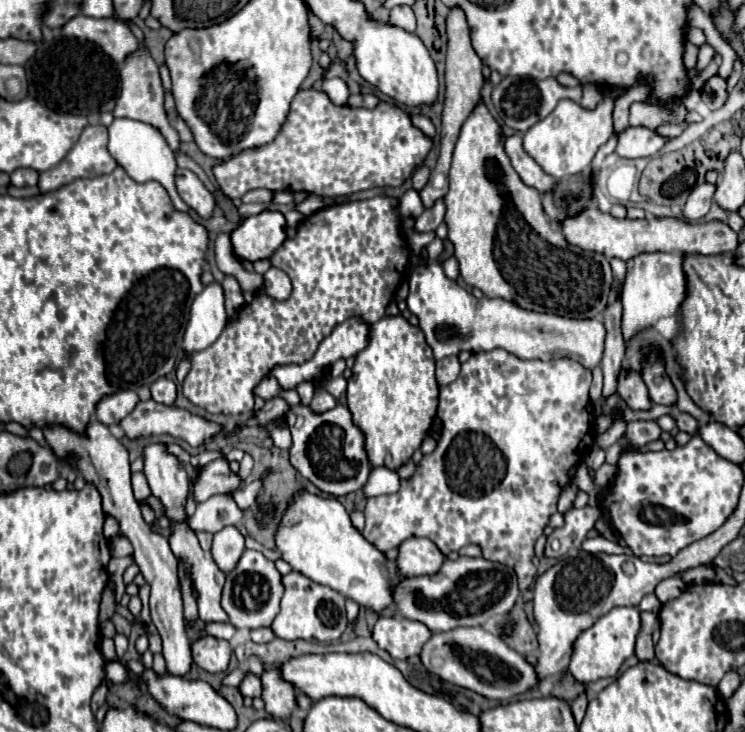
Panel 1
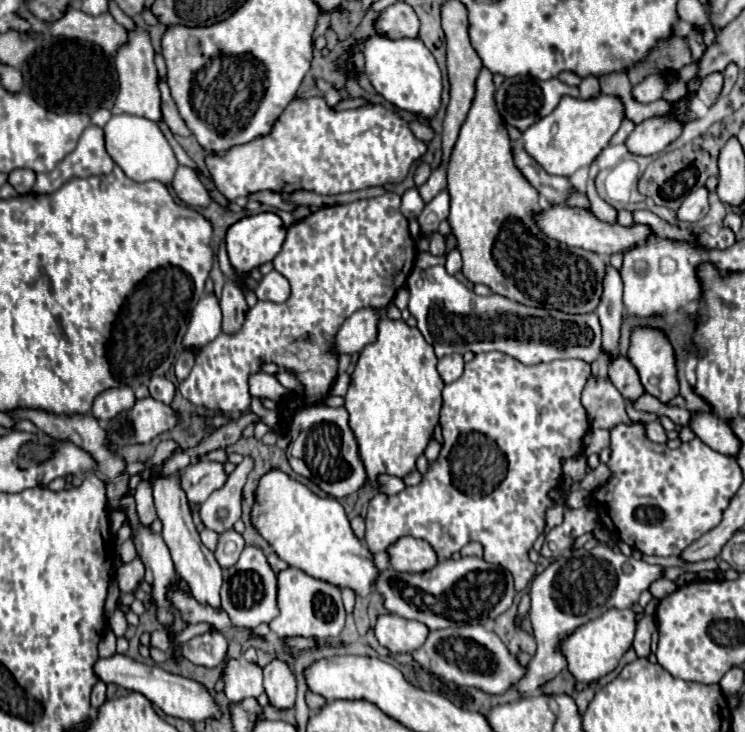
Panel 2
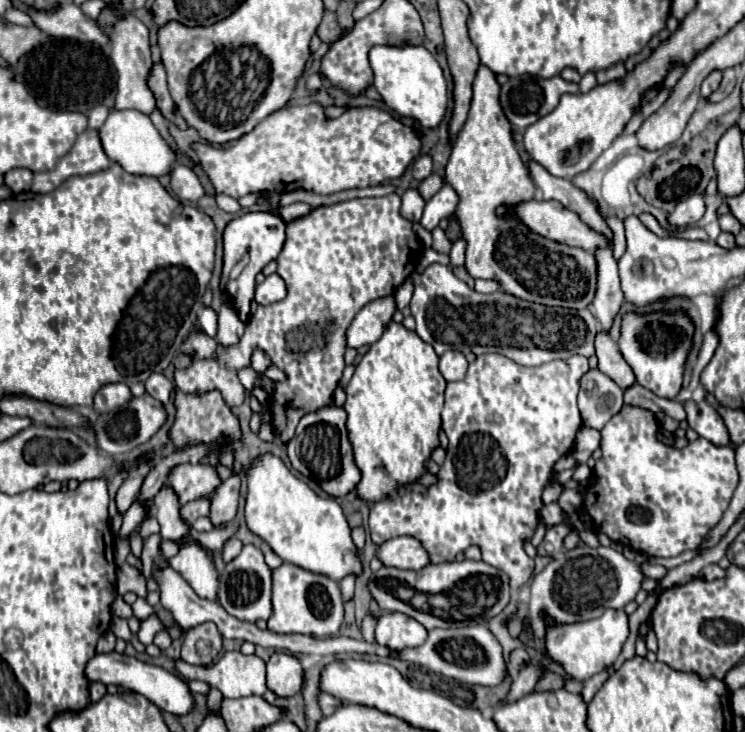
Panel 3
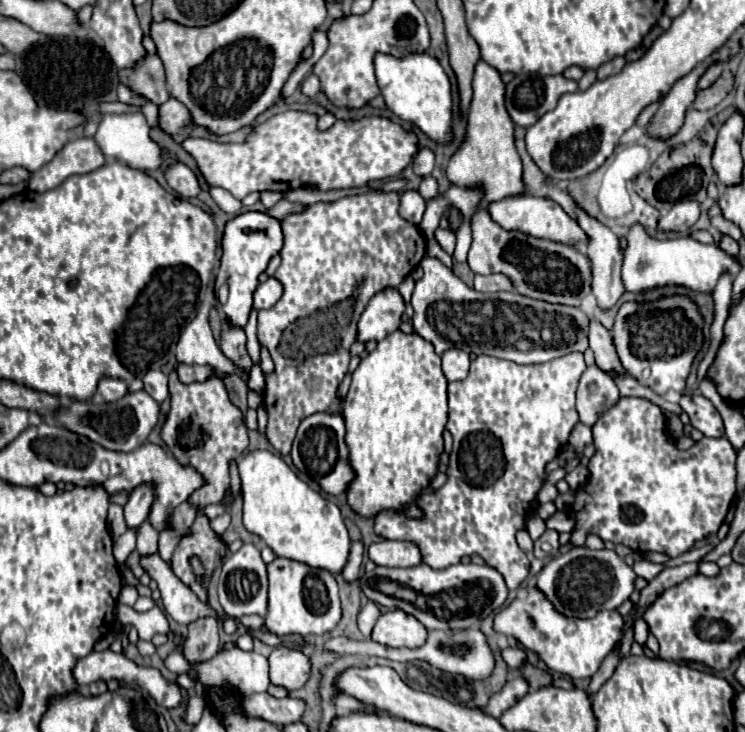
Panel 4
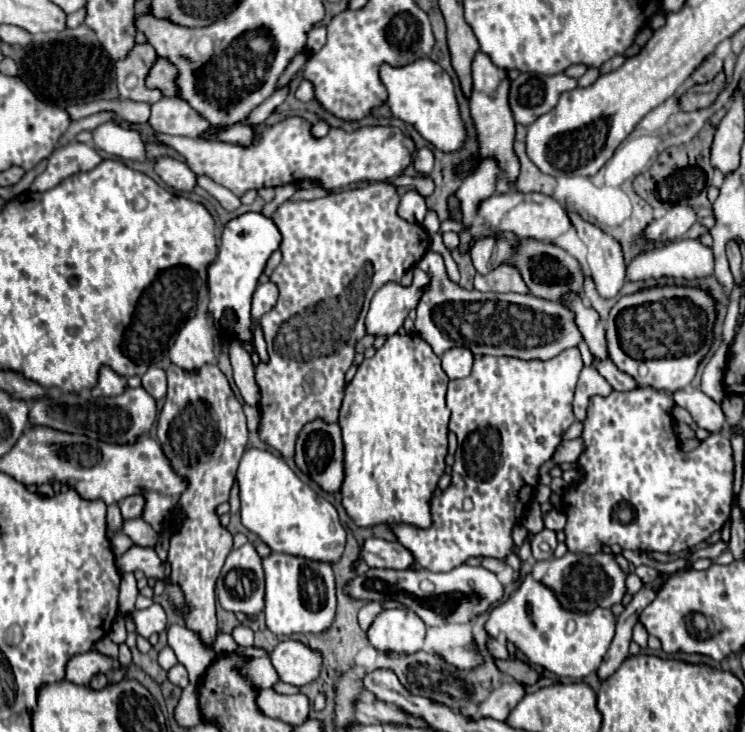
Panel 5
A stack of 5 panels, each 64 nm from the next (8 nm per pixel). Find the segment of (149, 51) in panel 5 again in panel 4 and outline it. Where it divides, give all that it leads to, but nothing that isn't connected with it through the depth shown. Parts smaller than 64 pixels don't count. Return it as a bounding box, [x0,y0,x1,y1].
[120,56,170,106]

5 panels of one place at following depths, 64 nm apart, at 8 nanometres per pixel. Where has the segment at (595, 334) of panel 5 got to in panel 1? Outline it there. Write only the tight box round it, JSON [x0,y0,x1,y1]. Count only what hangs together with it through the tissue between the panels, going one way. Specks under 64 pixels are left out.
[618,370,652,410]

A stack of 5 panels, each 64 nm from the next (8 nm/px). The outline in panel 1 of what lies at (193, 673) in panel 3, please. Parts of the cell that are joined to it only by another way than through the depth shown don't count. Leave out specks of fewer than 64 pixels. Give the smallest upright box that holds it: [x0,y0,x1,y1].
[238,672,262,698]

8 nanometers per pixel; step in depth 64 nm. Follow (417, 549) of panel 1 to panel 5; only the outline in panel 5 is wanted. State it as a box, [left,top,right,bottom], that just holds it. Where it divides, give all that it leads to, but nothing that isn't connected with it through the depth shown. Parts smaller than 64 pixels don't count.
[360,538,414,570]

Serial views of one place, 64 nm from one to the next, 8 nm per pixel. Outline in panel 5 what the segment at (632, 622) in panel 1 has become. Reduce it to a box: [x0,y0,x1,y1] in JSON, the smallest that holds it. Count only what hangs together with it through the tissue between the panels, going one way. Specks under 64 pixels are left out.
[486,576,616,680]

